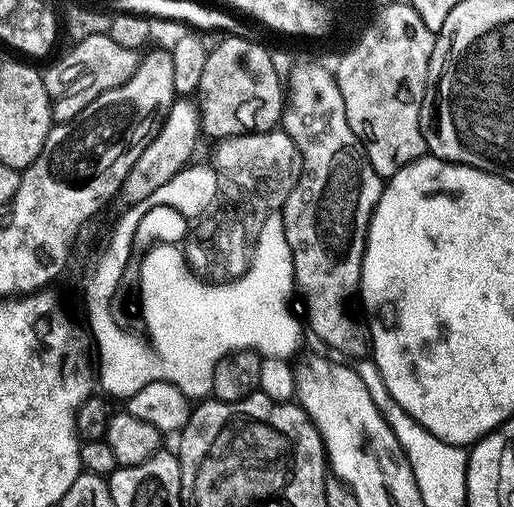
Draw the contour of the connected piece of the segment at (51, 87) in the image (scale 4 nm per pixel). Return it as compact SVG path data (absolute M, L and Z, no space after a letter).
M110 35L91 36L72 43L70 47L60 60L42 69L45 90L51 99L51 115L56 121L72 120L93 102L93 98L129 82L139 69L141 59L136 49L117 46Z

